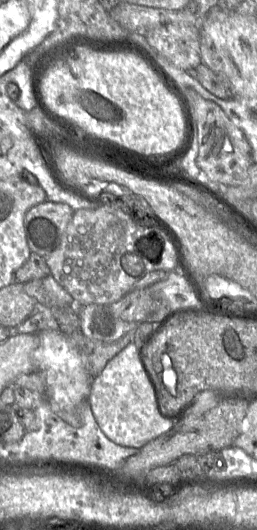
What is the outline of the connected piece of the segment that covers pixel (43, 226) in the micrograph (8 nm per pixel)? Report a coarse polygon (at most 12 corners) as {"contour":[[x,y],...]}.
{"contour":[[48,200],[30,208],[24,228],[42,258],[63,241],[73,214]]}

